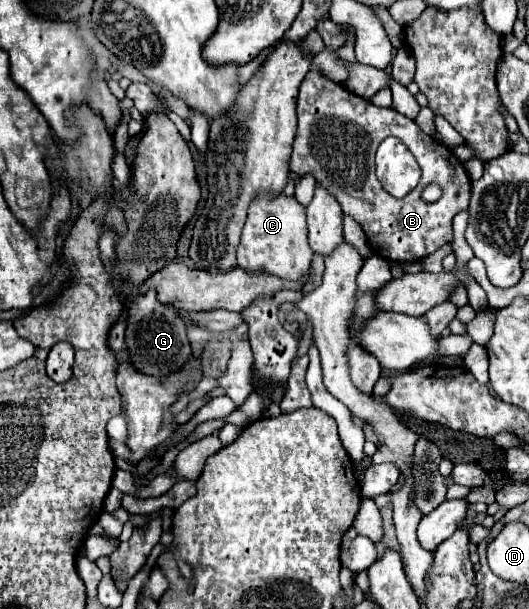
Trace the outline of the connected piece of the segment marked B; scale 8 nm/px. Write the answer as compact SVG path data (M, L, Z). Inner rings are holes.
M310 68L300 86L298 132L292 144L290 172L298 176L312 174L338 200L342 212L362 226L372 250L398 264L422 260L452 242L452 218L466 210L470 202L468 172L448 146L424 134L414 120L394 108L378 108L370 100L358 98L358 94L332 82L318 68ZM388 136L402 140L422 170L418 186L404 198L390 196L374 174L376 148ZM432 182L444 188L444 196L434 204L426 204L420 194Z

